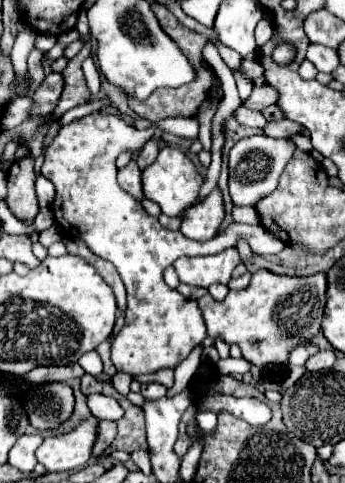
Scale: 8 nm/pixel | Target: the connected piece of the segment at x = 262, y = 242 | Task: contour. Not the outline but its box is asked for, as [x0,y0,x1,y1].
[42,111,286,377]

